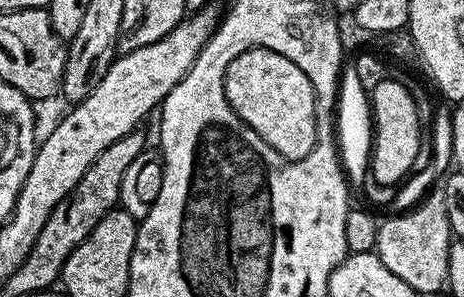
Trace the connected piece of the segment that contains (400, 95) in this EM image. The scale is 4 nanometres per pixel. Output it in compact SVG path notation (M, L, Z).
M387 76L381 83L375 85L371 93L372 105L372 157L371 178L381 186L396 187L418 165L417 153L421 150L421 114L417 111L417 102L413 94L401 82L396 82L393 76Z

